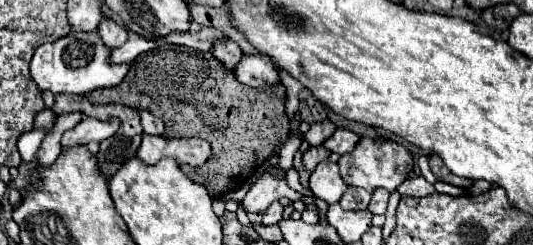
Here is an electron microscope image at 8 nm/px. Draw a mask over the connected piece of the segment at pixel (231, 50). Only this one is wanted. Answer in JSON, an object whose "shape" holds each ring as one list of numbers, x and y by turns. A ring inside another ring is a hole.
{"shape":[[223,39,221,43,217,43,217,45,213,47,213,55,215,55,229,71,235,71,235,69,237,69,237,63,239,63,241,57,243,57,239,45,233,43,233,41,229,41,229,39]]}

